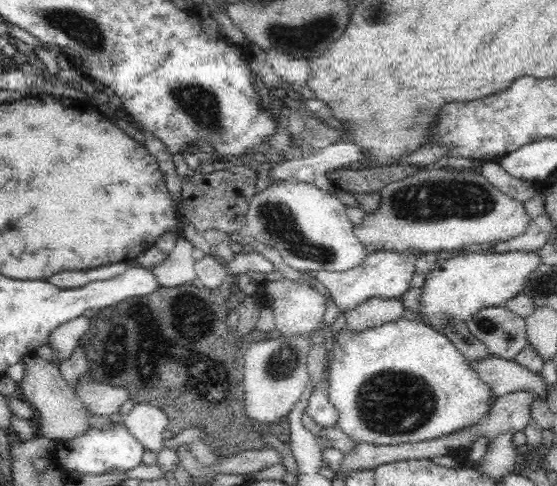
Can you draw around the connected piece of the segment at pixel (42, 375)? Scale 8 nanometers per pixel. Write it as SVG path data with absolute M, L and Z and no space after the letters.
M35 352L24 354L20 358L24 365L24 377L18 382L24 400L28 401L41 419L42 437L60 441L70 440L84 434L90 429L88 424L89 411L83 406L81 399L60 374L59 366L43 360Z

